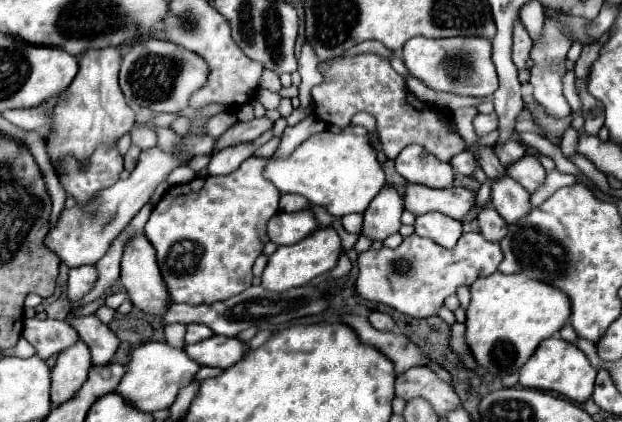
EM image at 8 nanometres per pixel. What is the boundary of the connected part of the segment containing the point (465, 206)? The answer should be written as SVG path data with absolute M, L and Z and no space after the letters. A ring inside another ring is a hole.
M407 184L405 208L415 216L427 212L441 212L449 218L463 220L473 208L477 208L477 194L469 188L453 186L449 190L435 190L421 184Z

